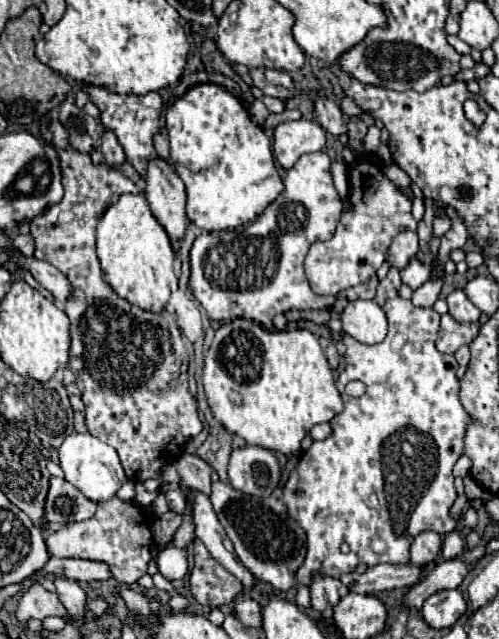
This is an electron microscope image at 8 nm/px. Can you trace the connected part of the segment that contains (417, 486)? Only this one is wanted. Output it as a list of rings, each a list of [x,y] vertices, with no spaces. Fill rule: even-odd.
[[[395,297],[395,299],[389,299],[383,305],[383,311],[385,311],[387,321],[389,321],[389,333],[387,333],[387,337],[381,343],[365,345],[365,343],[359,343],[357,339],[353,339],[351,335],[343,335],[343,343],[347,345],[347,353],[345,353],[347,365],[345,365],[343,373],[337,379],[337,389],[341,391],[345,409],[339,415],[335,415],[335,419],[329,421],[331,435],[327,439],[323,439],[323,441],[313,441],[313,445],[303,453],[303,457],[299,459],[295,471],[289,475],[289,479],[287,479],[285,487],[283,487],[283,503],[287,507],[287,513],[307,533],[307,555],[305,555],[303,567],[299,567],[299,571],[295,575],[297,581],[303,583],[303,585],[309,585],[315,573],[323,573],[323,575],[329,575],[329,577],[341,577],[343,573],[355,571],[355,567],[359,563],[365,563],[367,567],[373,567],[373,565],[379,565],[379,563],[407,563],[409,561],[409,545],[411,545],[411,539],[415,539],[415,535],[419,535],[423,531],[429,531],[429,529],[437,531],[441,535],[447,535],[457,525],[457,519],[453,519],[451,513],[449,513],[453,503],[455,503],[455,499],[457,499],[457,491],[453,487],[453,473],[451,473],[451,469],[453,469],[455,461],[463,455],[463,437],[465,437],[467,423],[471,421],[469,415],[465,413],[461,401],[459,401],[459,379],[455,375],[457,361],[455,361],[453,355],[445,355],[445,353],[439,353],[435,349],[435,339],[437,339],[437,331],[439,331],[439,313],[435,313],[435,309],[419,309],[411,301]],[[353,379],[365,383],[365,387],[367,387],[365,395],[349,397],[345,393],[345,385],[349,381],[353,381]],[[341,543],[349,545],[349,553],[341,553]]]

